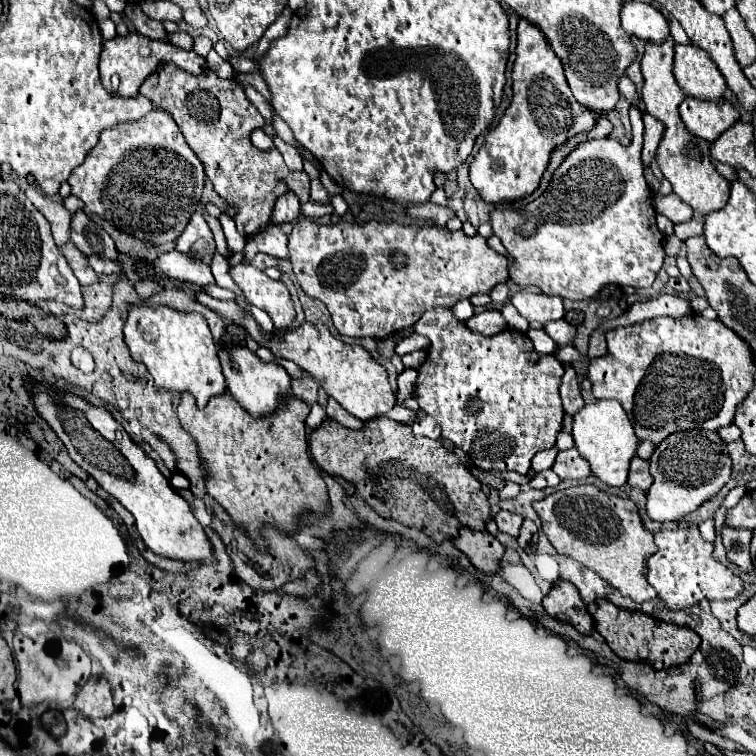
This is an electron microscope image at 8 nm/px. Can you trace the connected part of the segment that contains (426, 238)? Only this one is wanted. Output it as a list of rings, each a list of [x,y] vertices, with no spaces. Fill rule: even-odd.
[[[300,219],[290,237],[292,271],[308,297],[320,299],[332,315],[332,323],[340,335],[384,339],[398,329],[412,327],[428,307],[452,307],[456,301],[476,293],[488,293],[494,285],[508,281],[508,261],[486,245],[482,235],[468,237],[464,231],[448,231],[446,227],[420,227],[398,223],[346,223],[318,225],[312,219]]]

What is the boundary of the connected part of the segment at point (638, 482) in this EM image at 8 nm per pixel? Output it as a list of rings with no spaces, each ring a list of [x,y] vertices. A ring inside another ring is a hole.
[[[640,457],[632,459],[628,483],[630,483],[632,487],[642,489],[642,491],[648,491],[648,489],[650,489],[650,485],[652,485],[652,475],[650,475],[650,469],[648,469],[648,461],[644,461],[644,459],[640,459]]]

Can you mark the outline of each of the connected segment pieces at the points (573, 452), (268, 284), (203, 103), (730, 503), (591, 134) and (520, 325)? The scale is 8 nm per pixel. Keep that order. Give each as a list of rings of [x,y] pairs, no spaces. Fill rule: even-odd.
[[[576,447],[560,451],[552,469],[560,479],[586,479],[592,473],[590,463],[580,457]]]
[[[248,263],[230,267],[230,277],[242,289],[250,305],[264,309],[272,317],[276,329],[286,329],[292,323],[294,307],[290,293],[282,281],[270,279],[264,271]]]
[[[166,63],[146,77],[140,93],[146,95],[154,107],[164,111],[168,109],[168,113],[174,117],[176,125],[190,143],[190,149],[202,161],[216,193],[236,209],[234,221],[242,237],[252,237],[270,223],[274,201],[286,191],[292,191],[292,181],[298,199],[310,201],[310,179],[304,171],[292,173],[288,167],[284,167],[277,149],[264,153],[250,143],[252,131],[262,129],[264,119],[248,101],[238,81],[220,79],[212,69],[192,75],[174,63]]]
[[[734,487],[734,489],[726,495],[726,499],[724,499],[724,507],[726,507],[726,509],[732,509],[732,507],[742,499],[742,495],[744,495],[746,491],[748,491],[746,487]]]
[[[600,115],[598,121],[596,121],[596,125],[592,127],[592,131],[588,131],[588,139],[602,139],[602,137],[608,137],[610,131],[612,131],[612,123],[610,123],[604,115]]]
[[[510,301],[502,307],[502,315],[504,315],[510,329],[516,329],[520,333],[526,333],[530,329],[530,323],[524,317],[520,317],[520,313],[514,309],[514,305]]]

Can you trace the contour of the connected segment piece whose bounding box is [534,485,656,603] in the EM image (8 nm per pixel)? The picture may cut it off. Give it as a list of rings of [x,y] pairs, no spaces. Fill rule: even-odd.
[[[576,485],[536,501],[534,509],[542,519],[542,531],[558,553],[596,571],[604,581],[636,603],[656,597],[654,587],[650,587],[646,579],[646,561],[656,553],[654,535],[644,527],[632,499],[604,493],[594,485]]]

